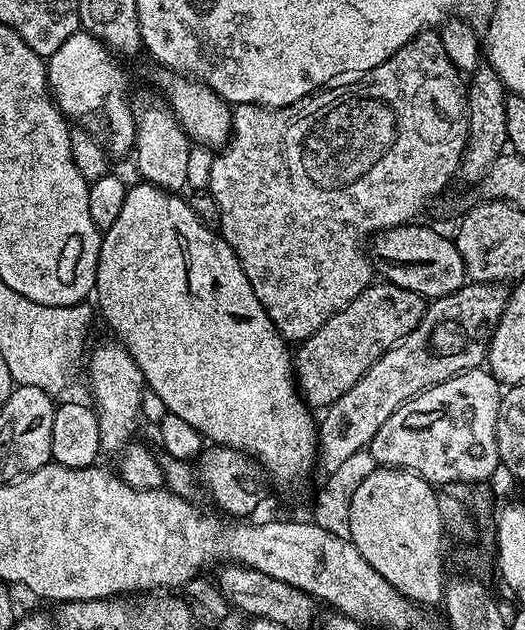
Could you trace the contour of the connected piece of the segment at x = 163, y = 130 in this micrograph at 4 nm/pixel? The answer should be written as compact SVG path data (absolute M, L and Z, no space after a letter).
M165 103L146 104L137 109L132 161L145 183L163 188L165 192L181 193L190 180L190 147L190 137Z

